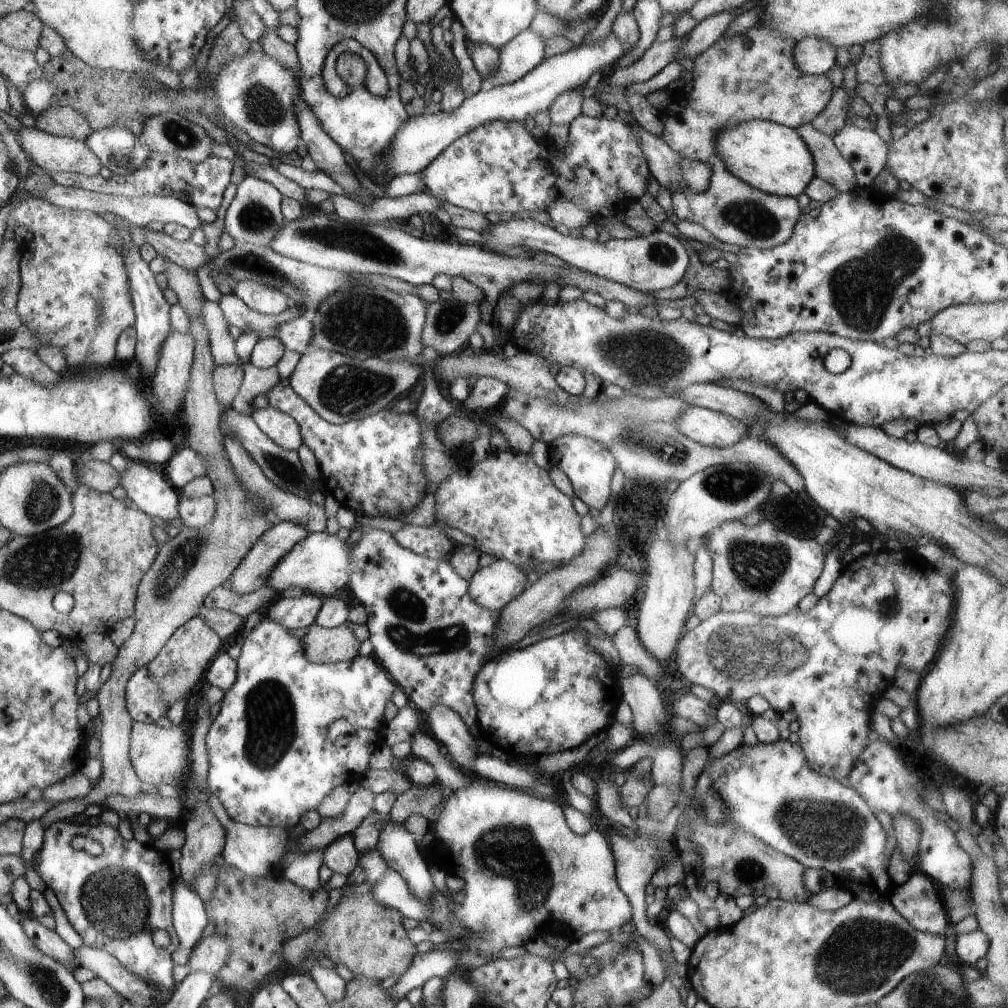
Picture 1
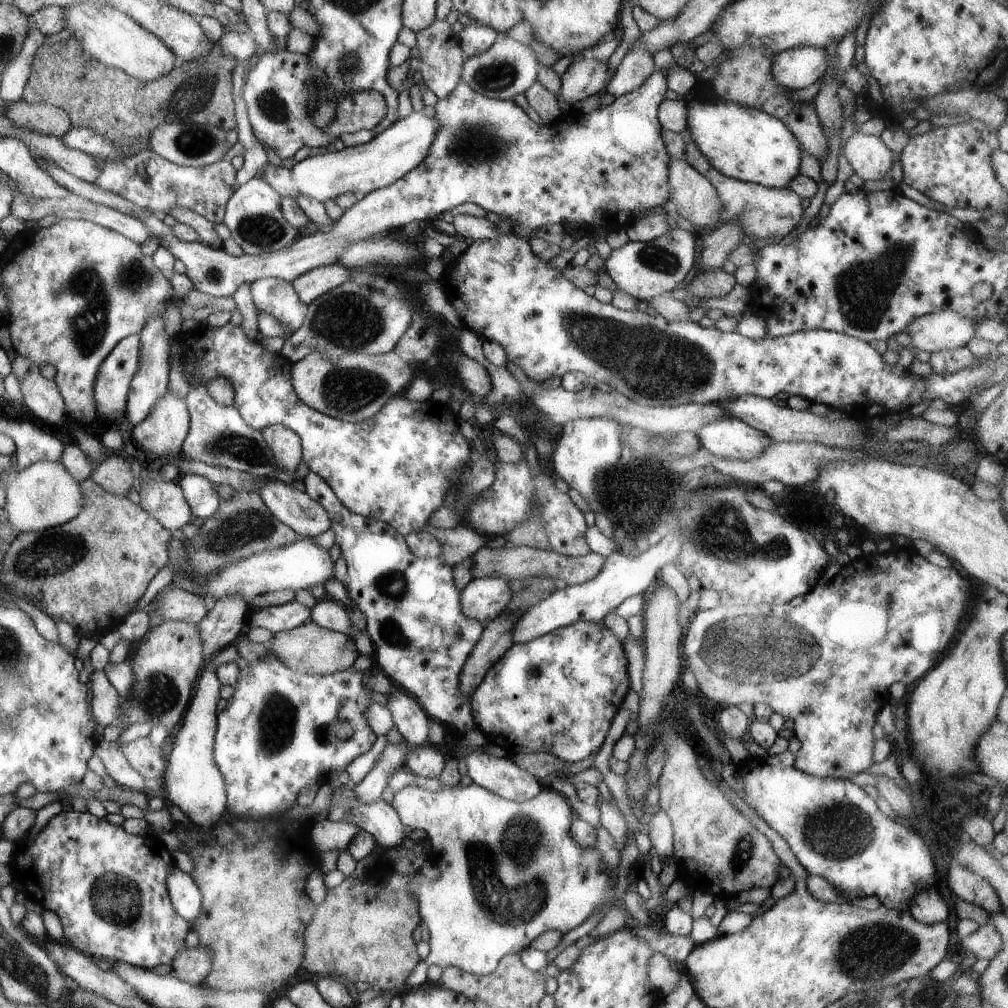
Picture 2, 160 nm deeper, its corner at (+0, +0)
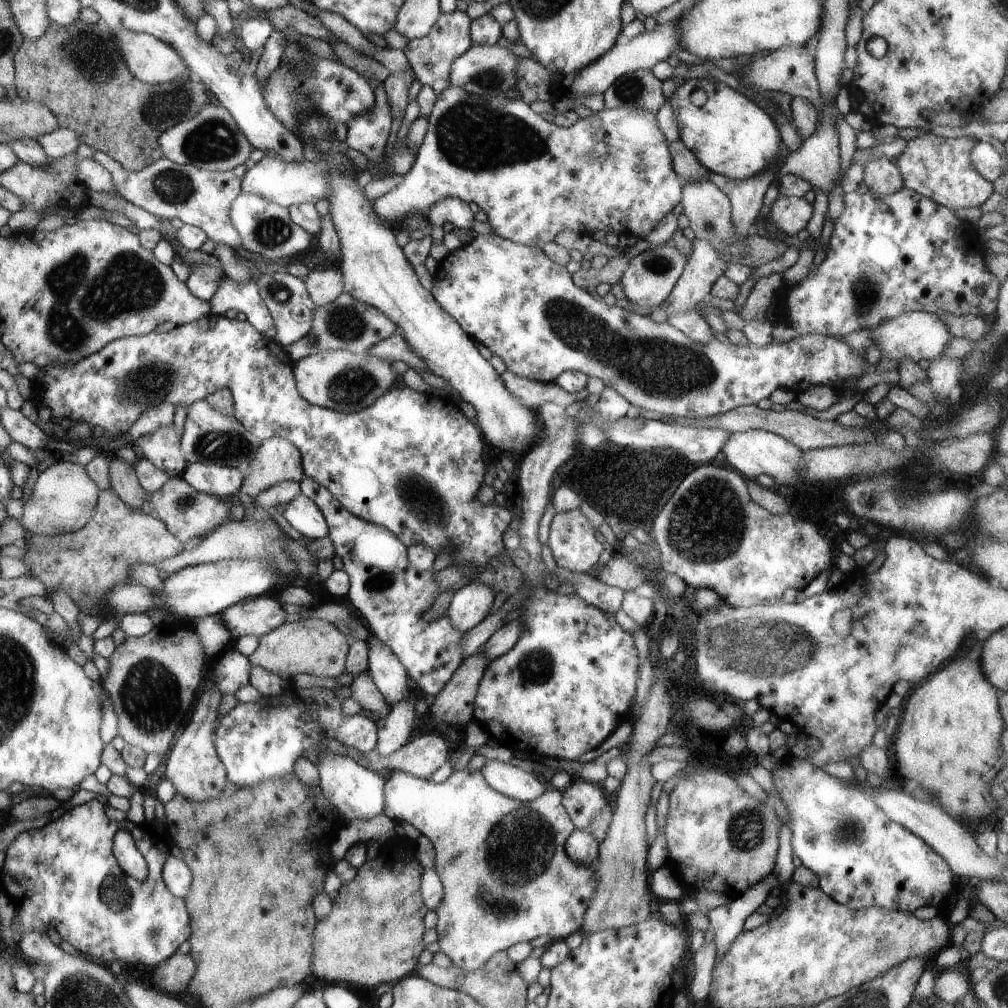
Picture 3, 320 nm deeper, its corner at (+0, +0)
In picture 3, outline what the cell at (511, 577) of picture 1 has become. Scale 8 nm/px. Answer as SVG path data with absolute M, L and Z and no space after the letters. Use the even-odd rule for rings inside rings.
M468 583L453 595L446 611L451 625L461 633L479 625L490 613L496 595L482 583Z

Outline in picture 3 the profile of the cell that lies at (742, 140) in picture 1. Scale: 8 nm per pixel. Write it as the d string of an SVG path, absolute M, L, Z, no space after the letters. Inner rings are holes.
M688 79L676 86L667 102L673 108L680 141L711 173L744 180L779 163L784 144L778 126L745 93L710 79ZM694 90L706 92L707 101L703 106L698 107L690 100Z

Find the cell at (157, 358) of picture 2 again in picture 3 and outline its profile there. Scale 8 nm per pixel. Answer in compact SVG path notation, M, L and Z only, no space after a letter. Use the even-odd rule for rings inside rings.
M169 402L146 409L140 418L131 426L129 436L132 440L151 435L159 428L172 427L174 422L175 406Z

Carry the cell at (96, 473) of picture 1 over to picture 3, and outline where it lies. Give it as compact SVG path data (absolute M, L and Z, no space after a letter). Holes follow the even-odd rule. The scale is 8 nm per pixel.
M114 457L108 461L111 489L132 509L141 509L144 506L144 502L149 501L149 494L139 483L135 473L135 465Z

